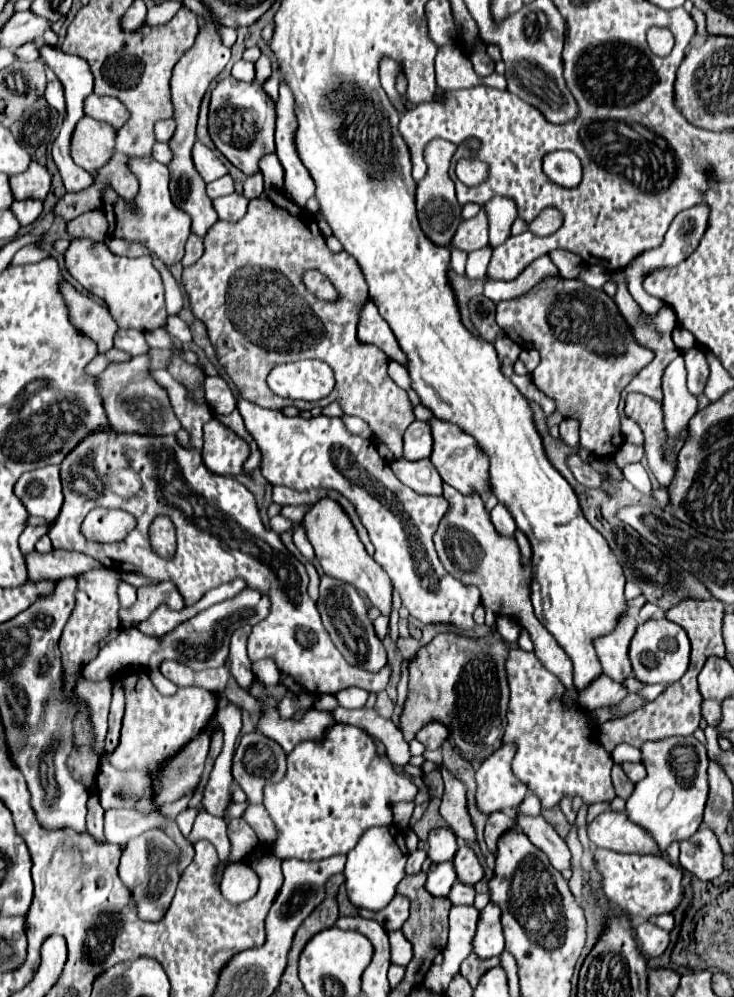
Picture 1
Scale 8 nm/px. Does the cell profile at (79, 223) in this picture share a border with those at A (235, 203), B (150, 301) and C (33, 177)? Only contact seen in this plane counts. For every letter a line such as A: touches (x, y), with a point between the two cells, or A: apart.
A: apart
B: touches (89, 238)
C: apart

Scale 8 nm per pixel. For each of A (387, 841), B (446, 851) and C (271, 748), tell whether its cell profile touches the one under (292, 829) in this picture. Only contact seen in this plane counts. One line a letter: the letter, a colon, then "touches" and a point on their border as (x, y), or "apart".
A: touches (364, 831)
B: apart
C: touches (275, 782)

